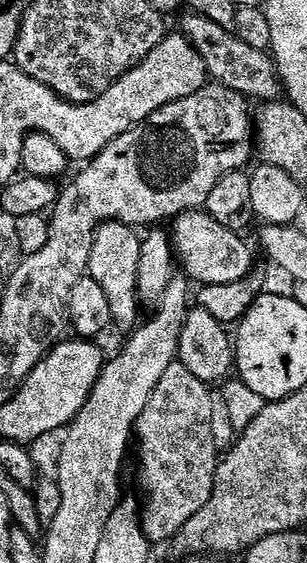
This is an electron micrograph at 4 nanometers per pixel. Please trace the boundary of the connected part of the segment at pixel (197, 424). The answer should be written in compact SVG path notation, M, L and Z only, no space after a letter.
M180 361L174 364L165 372L165 376L161 376L161 384L157 384L157 388L153 392L153 396L149 396L149 400L145 404L145 412L141 412L141 416L135 422L133 431L134 441L139 442L139 486L148 494L147 506L142 511L142 525L144 535L151 544L157 542L170 543L181 532L181 528L185 528L185 524L189 524L189 520L193 520L193 516L197 516L197 512L201 512L201 508L205 508L205 504L209 504L209 496L213 492L213 484L215 483L215 468L217 465L217 454L215 458L215 440L217 434L213 430L213 400L211 399L212 387L206 382L197 380L197 376L193 376L193 372L189 372L189 368L185 368Z

